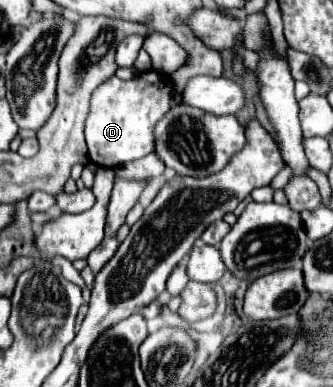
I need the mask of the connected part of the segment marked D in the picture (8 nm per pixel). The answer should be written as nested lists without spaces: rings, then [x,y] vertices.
[[[145,71],[145,73],[137,73],[133,79],[129,81],[121,81],[115,75],[111,79],[107,79],[103,85],[99,85],[93,91],[91,97],[91,113],[87,117],[85,123],[84,136],[88,147],[88,156],[91,162],[99,167],[119,167],[123,163],[141,159],[149,153],[153,153],[153,129],[157,125],[157,121],[161,121],[161,117],[165,117],[165,113],[171,109],[171,97],[173,97],[173,83],[169,75],[161,75],[157,71]]]

